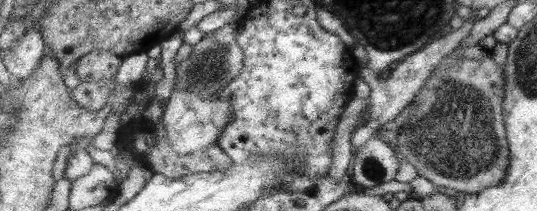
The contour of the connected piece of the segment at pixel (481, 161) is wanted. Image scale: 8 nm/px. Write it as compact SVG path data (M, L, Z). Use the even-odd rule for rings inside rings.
M490 51L486 52L482 60L466 58L458 66L454 66L454 63L456 57L450 54L444 64L434 70L426 87L416 96L418 108L415 109L415 115L407 119L402 130L398 130L397 142L388 142L398 151L400 160L406 159L417 168L420 176L430 178L430 181L441 187L450 187L466 194L478 194L502 184L512 168L513 148L505 117L507 78L504 78L505 69L492 57Z

